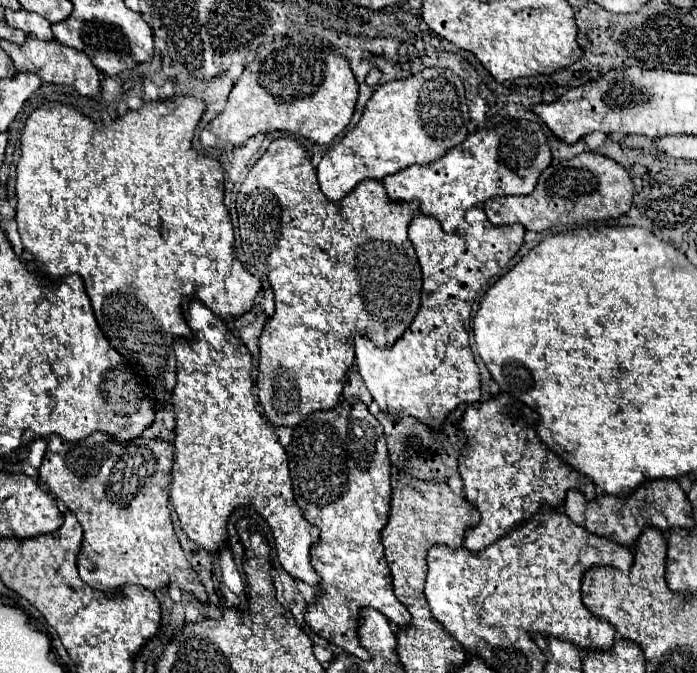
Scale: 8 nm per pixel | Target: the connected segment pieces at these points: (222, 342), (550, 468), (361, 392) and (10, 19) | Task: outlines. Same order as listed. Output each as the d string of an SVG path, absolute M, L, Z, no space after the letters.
M187 300L183 304L185 320L191 328L191 338L179 338L173 344L177 358L177 384L173 390L173 412L175 412L175 462L171 470L171 502L179 516L183 532L189 540L197 542L209 552L217 552L227 544L227 518L237 504L251 504L271 526L275 536L277 558L293 578L299 578L313 588L319 588L319 576L311 566L309 550L319 538L319 528L309 524L293 498L293 486L289 480L287 454L279 444L275 428L267 424L259 412L259 404L253 394L251 382L251 354L247 346L237 338L227 324L215 316L199 300Z
M507 392L497 394L495 398L481 402L477 408L467 408L459 428L467 436L467 446L459 454L459 474L463 480L463 492L465 498L481 512L481 522L473 528L467 528L465 532L465 548L471 552L479 552L487 548L493 540L499 536L505 536L513 526L517 526L523 520L529 520L539 506L551 506L557 508L565 500L565 492L569 488L579 488L589 500L595 498L595 486L593 482L581 474L579 470L567 466L559 456L555 456L537 436L537 412L531 410L521 400L513 398Z
M349 368L349 372L347 372L347 384L343 386L343 396L347 400L363 400L365 404L369 404L373 400L367 386L363 384L363 378L359 376L357 368Z
M5 8L5 22L13 28L19 28L23 30L25 34L33 34L41 40L51 40L53 38L53 32L51 32L51 24L35 14L35 12L27 12L27 10L11 10L11 8Z

